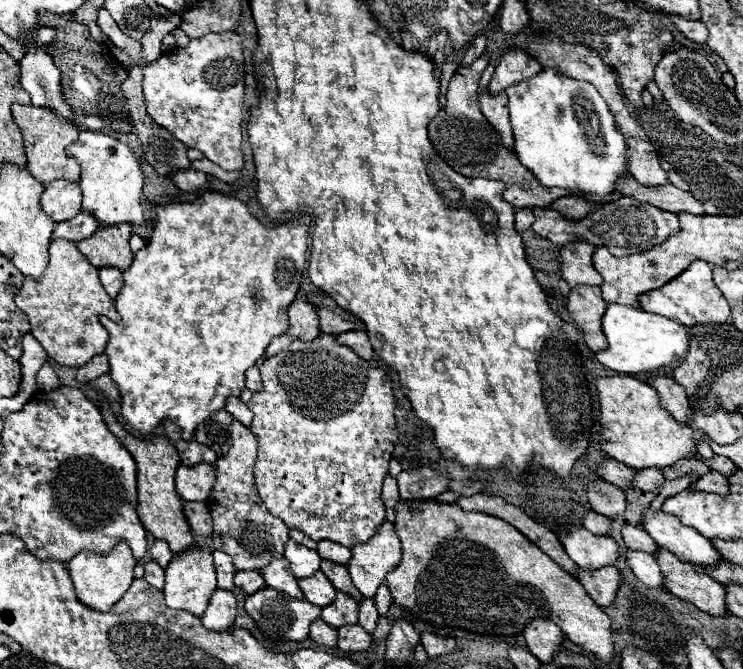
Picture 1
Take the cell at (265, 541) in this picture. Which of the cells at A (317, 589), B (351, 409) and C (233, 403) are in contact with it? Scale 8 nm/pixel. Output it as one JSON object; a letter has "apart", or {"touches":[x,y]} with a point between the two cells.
{"A":"apart","B":{"touches":[256,486]},"C":{"touches":[240,422]}}

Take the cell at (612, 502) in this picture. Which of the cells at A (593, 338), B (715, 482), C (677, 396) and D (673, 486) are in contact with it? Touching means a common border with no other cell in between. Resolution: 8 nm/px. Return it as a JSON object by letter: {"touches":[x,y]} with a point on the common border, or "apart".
{"A":"apart","B":"apart","C":"apart","D":"apart"}

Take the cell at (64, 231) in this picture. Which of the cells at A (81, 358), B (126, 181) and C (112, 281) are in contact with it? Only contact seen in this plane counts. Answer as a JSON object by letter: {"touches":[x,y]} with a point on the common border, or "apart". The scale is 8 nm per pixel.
{"A":{"touches":[64,239]},"B":{"touches":[94,216]},"C":"apart"}

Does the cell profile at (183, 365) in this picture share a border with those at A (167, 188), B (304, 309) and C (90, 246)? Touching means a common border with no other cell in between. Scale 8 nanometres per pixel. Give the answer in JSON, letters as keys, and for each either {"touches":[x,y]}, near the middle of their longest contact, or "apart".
{"A":{"touches":[163,202]},"B":{"touches":[287,326]},"C":{"touches":[130,264]}}

